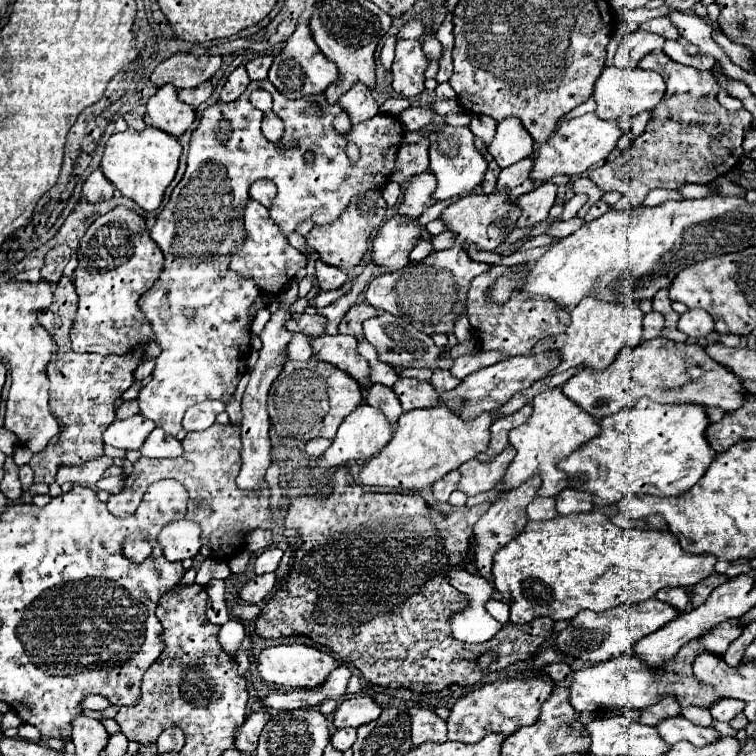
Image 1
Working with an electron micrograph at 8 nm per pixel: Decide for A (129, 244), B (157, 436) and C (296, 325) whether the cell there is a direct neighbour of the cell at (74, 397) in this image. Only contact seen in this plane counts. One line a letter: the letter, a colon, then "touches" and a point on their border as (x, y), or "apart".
A: touches (98, 353)
B: apart
C: apart

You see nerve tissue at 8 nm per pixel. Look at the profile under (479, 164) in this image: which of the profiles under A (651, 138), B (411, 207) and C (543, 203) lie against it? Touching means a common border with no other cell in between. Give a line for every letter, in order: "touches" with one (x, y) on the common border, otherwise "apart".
A: apart
B: touches (435, 186)
C: apart

